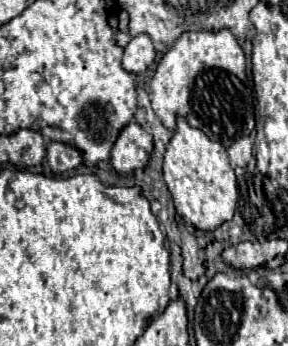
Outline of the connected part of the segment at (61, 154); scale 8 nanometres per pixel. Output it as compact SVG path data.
M51 140L47 144L47 162L53 172L67 172L83 162L83 152L71 144Z

